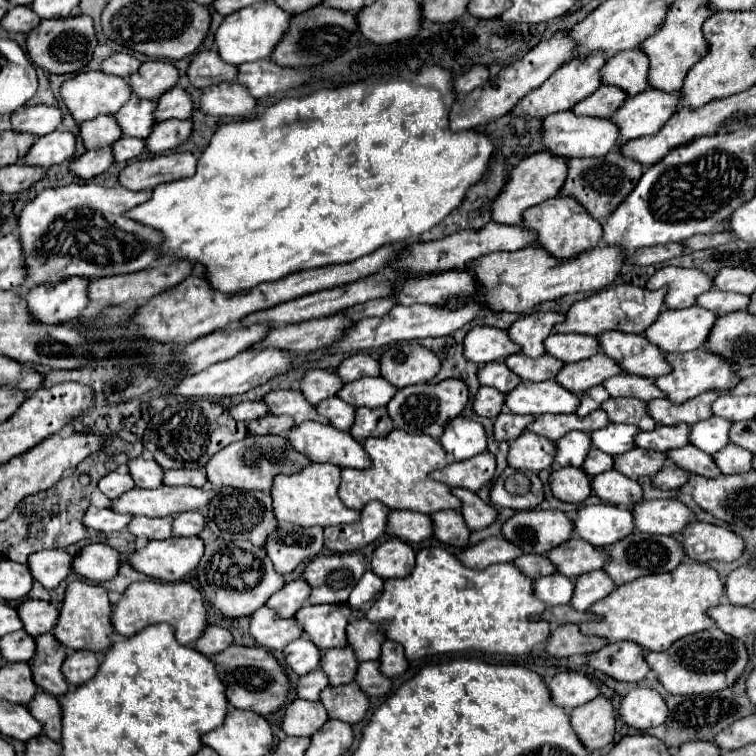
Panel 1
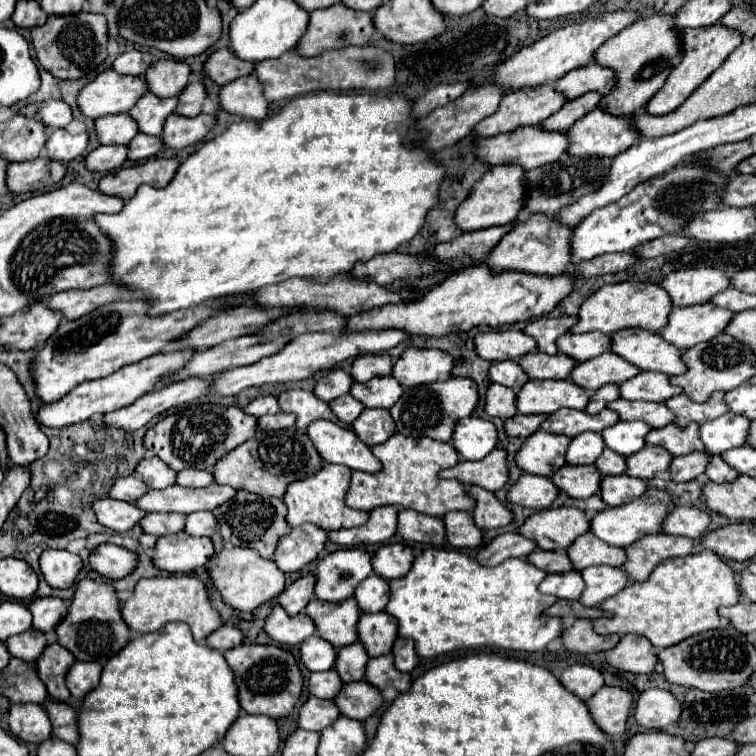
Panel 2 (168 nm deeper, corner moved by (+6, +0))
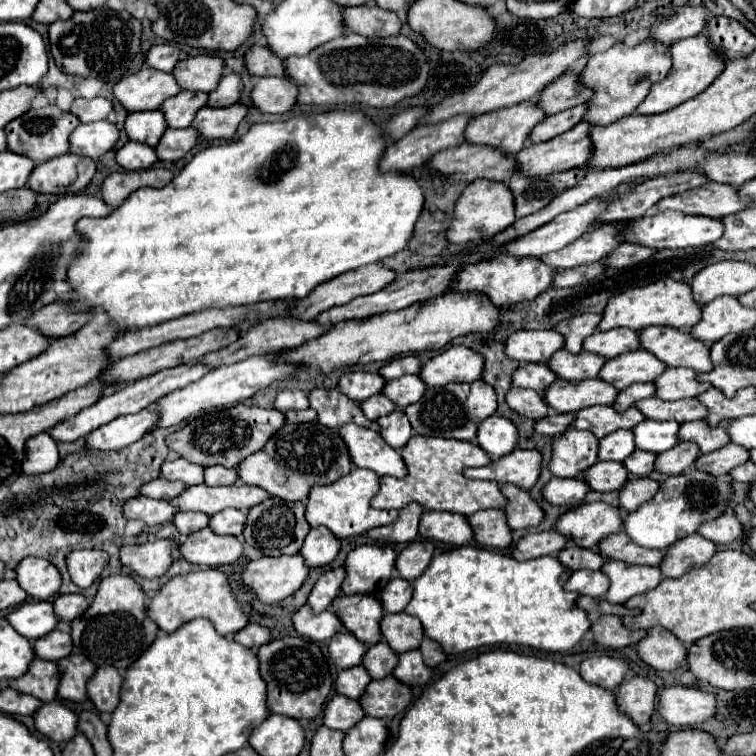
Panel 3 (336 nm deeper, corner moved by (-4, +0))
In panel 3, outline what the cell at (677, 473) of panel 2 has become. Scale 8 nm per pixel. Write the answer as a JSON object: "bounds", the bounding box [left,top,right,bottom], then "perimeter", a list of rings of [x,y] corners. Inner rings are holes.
{"bounds":[696,443,748,475],"perimeter":[[[730,443],[714,453],[700,455],[696,461],[696,467],[712,475],[724,475],[724,473],[730,473],[736,465],[742,465],[746,461],[748,461],[748,449],[742,449],[742,445]]]}

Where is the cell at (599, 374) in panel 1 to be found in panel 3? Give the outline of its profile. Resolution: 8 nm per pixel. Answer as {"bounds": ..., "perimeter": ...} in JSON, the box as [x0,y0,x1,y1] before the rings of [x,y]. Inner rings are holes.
{"bounds":[600,349,664,389],"perimeter":[[[638,349],[608,359],[600,371],[600,379],[612,383],[616,389],[626,389],[632,383],[654,381],[660,373],[664,373],[664,369],[664,363],[660,363],[652,353]]]}

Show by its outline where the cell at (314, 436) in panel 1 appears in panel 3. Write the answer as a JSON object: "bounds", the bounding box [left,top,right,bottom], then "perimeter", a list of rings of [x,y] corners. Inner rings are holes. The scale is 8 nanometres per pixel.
{"bounds":[340,423,408,479],"perimeter":[[[348,423],[340,429],[340,435],[342,435],[344,443],[348,445],[352,463],[356,467],[372,469],[380,477],[390,475],[390,477],[402,479],[408,475],[408,469],[406,469],[406,463],[404,463],[400,451],[392,449],[380,437],[380,433]]]}

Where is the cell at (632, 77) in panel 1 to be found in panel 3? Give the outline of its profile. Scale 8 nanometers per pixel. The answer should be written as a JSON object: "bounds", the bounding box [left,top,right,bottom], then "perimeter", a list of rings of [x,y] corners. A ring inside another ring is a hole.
{"bounds":[536,71,592,115],"perimeter":[[[570,71],[564,77],[560,77],[560,81],[552,81],[552,85],[548,85],[548,89],[544,89],[544,93],[538,95],[536,105],[546,115],[556,115],[564,109],[586,103],[590,97],[592,97],[592,93],[588,89],[582,89],[578,85],[576,73]]]}

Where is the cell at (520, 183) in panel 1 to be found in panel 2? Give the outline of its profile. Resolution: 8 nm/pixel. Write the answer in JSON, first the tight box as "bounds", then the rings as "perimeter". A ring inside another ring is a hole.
{"bounds":[456,165,526,231],"perimeter":[[[494,165],[482,181],[478,181],[470,197],[456,209],[456,223],[464,231],[478,231],[514,223],[518,211],[526,203],[526,171],[520,165]]]}

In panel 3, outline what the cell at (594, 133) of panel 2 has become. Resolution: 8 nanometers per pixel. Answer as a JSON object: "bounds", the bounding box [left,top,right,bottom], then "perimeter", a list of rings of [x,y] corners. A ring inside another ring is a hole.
{"bounds":[516,123,592,175],"perimeter":[[[580,123],[546,143],[528,143],[528,149],[516,153],[518,171],[522,175],[552,175],[574,167],[584,167],[592,153],[590,123]]]}

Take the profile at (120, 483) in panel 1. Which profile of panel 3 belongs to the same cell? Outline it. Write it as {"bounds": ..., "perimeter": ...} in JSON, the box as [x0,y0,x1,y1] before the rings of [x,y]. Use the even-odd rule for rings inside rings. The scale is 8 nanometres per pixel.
{"bounds":[142,477,186,499],"perimeter":[[[158,477],[146,485],[142,485],[142,495],[152,499],[172,499],[178,497],[186,485],[182,481],[166,481],[164,477]]]}

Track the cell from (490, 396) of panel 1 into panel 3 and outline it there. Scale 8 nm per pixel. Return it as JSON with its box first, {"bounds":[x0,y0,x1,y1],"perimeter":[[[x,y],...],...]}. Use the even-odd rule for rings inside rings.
{"bounds":[506,387,550,419],"perimeter":[[[512,387],[506,395],[506,403],[520,415],[528,417],[528,419],[542,419],[550,413],[548,405],[544,405],[544,399],[542,395],[538,395],[536,391],[530,391],[530,389],[518,389],[518,387]]]}

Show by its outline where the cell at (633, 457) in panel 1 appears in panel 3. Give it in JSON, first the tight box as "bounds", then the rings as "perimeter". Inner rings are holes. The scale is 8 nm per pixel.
{"bounds":[656,441,700,475],"perimeter":[[[682,441],[674,449],[658,455],[656,471],[666,473],[666,475],[680,475],[680,473],[684,473],[688,467],[692,467],[696,463],[698,455],[700,455],[700,449],[698,449],[696,443]]]}

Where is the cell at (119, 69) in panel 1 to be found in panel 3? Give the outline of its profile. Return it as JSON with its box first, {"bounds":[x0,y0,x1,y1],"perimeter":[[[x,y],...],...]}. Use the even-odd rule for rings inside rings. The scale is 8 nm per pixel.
{"bounds":[146,43,180,73],"perimeter":[[[168,43],[154,45],[146,55],[146,63],[150,67],[160,69],[160,71],[168,71],[168,73],[176,67],[178,61],[180,61],[180,49],[174,45],[168,45]]]}

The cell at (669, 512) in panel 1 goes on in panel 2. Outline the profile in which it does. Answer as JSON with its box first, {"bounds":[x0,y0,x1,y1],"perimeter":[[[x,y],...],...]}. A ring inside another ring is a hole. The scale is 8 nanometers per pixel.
{"bounds":[662,507,710,539],"perimeter":[[[674,507],[662,521],[662,533],[698,539],[708,531],[708,523],[710,515],[696,507]]]}

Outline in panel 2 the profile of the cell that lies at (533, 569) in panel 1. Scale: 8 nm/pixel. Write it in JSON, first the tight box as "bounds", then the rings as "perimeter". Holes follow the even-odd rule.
{"bounds":[526,551,572,573],"perimeter":[[[532,551],[528,557],[526,557],[528,563],[532,563],[534,567],[546,571],[546,573],[564,573],[564,571],[570,571],[572,569],[572,563],[570,559],[566,557],[564,551]]]}

